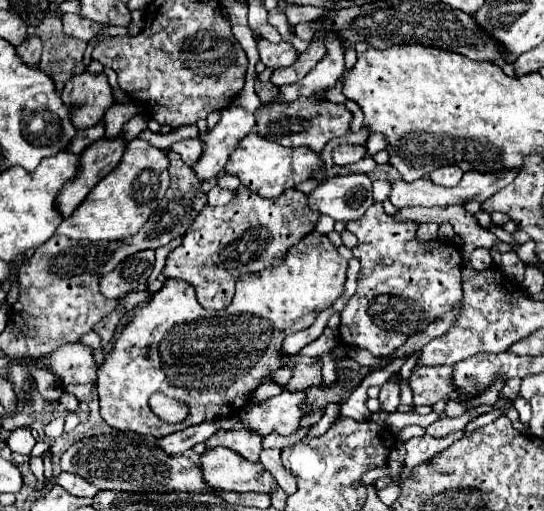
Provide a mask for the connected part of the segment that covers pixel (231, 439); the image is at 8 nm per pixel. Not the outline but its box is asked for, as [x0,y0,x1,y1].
[207,429,261,463]

